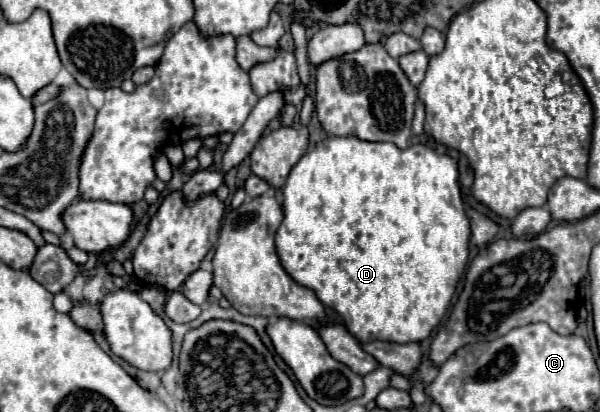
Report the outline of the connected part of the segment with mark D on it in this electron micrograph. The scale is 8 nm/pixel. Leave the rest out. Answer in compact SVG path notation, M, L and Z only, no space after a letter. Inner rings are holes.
M326 137L314 149L310 149L290 171L284 183L284 219L276 231L276 251L282 261L282 267L288 275L304 287L310 287L316 297L328 307L334 309L346 323L346 329L358 337L362 343L370 339L388 339L394 343L410 343L426 339L438 321L444 317L450 299L456 291L456 281L464 273L468 263L468 239L470 239L470 221L464 215L464 203L460 197L460 179L458 179L458 159L438 153L428 145L410 145L398 149L394 143L384 141L362 141L358 137Z

